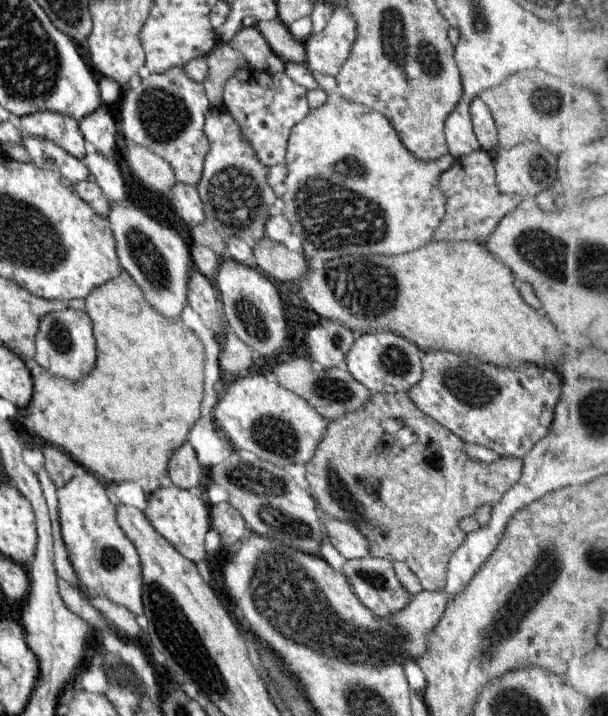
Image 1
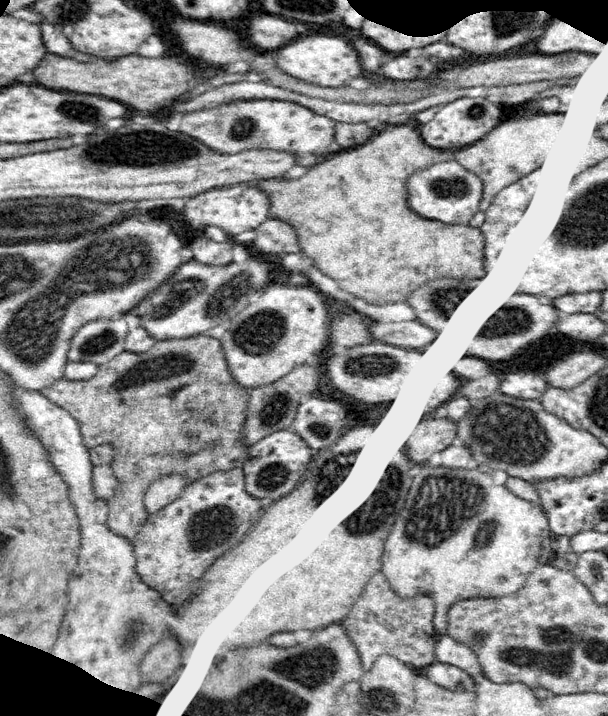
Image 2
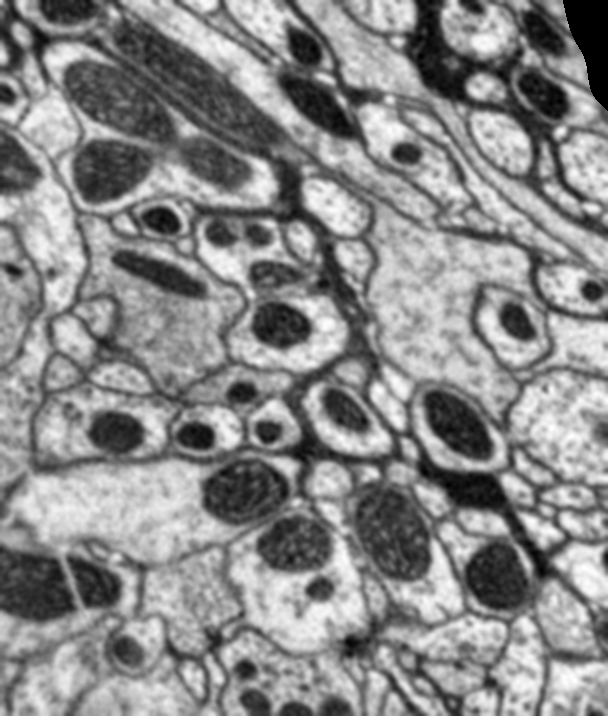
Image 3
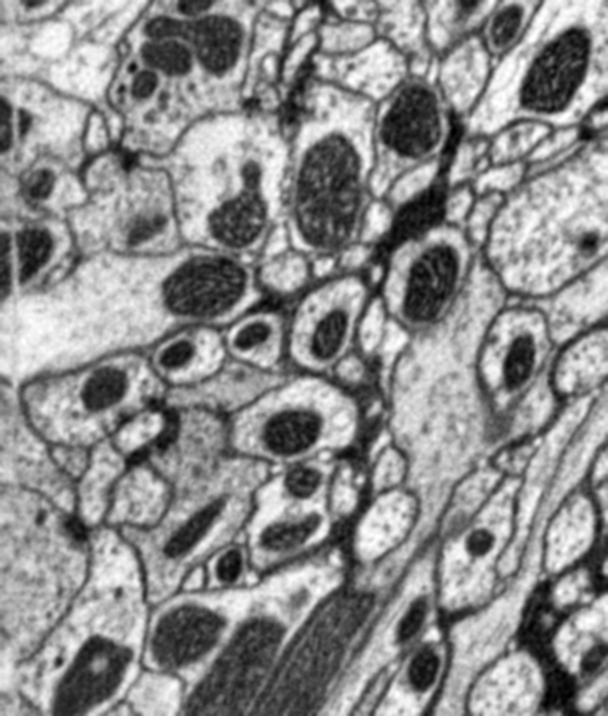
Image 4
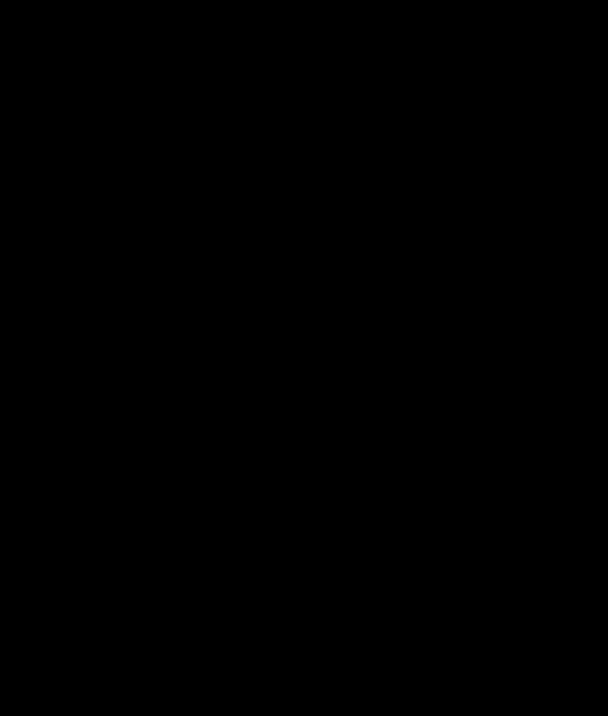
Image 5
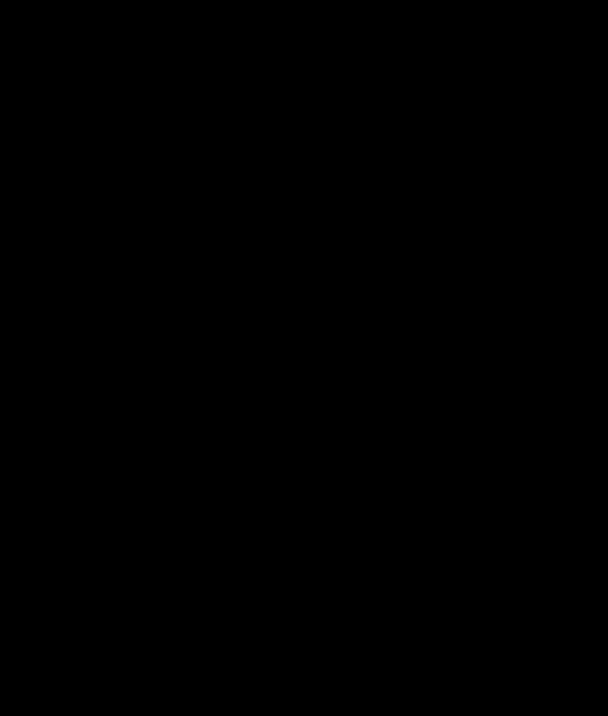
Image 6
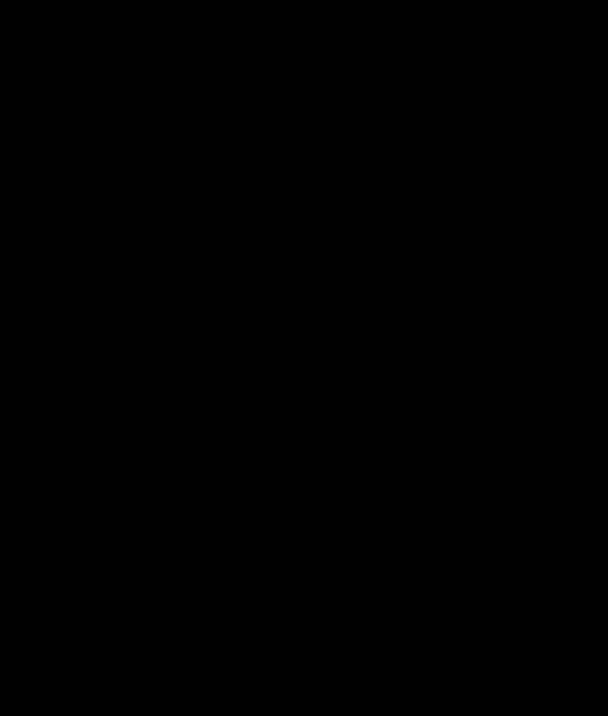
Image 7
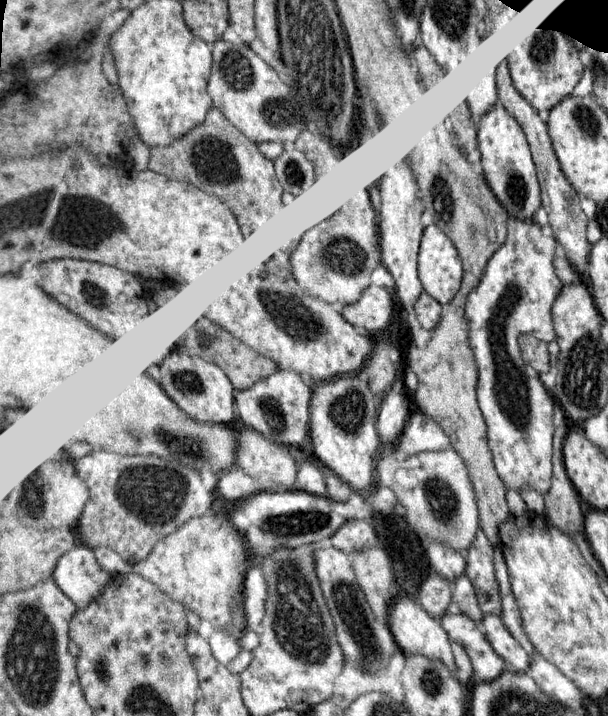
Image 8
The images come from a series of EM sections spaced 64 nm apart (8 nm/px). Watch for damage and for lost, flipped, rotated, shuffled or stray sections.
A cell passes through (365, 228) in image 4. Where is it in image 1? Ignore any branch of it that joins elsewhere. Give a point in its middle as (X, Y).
(188, 201)

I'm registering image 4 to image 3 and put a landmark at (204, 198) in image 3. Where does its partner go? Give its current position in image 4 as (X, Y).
(273, 573)

